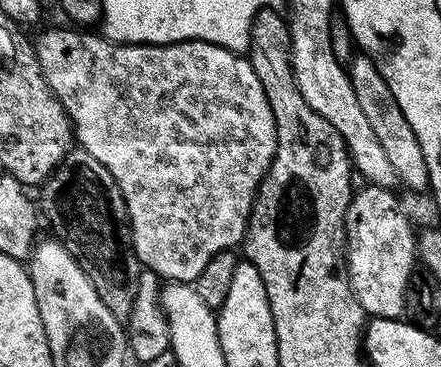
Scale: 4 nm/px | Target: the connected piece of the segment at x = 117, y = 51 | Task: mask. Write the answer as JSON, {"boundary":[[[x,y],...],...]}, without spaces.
{"boundary":[[[86,29],[70,30],[74,31],[46,31],[39,39],[33,40],[34,52],[38,55],[38,64],[46,84],[68,113],[77,146],[92,157],[96,157],[96,161],[100,161],[100,165],[104,165],[108,173],[112,173],[116,185],[122,190],[124,205],[130,218],[130,232],[134,235],[136,257],[142,262],[143,268],[154,271],[162,281],[193,284],[212,257],[221,251],[237,248],[241,244],[243,237],[246,236],[258,187],[269,173],[270,166],[274,164],[278,138],[268,97],[264,97],[264,85],[260,85],[260,77],[256,77],[249,58],[199,39],[165,45],[112,43],[101,34],[90,35],[94,33]]]}

